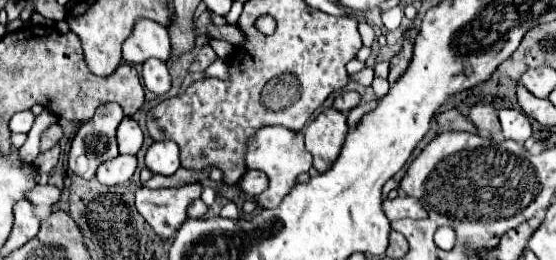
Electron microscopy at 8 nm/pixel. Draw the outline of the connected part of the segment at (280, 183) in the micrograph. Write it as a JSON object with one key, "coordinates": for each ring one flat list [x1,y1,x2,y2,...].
{"coordinates":[[262,126,256,130,252,138,246,142,246,154,244,154,246,168,262,170,268,176,268,188,254,196,254,202,260,208,274,208,282,202,282,198,294,188,296,176,302,172,308,172,312,168,312,156,304,148,304,134,288,130,284,126]]}

